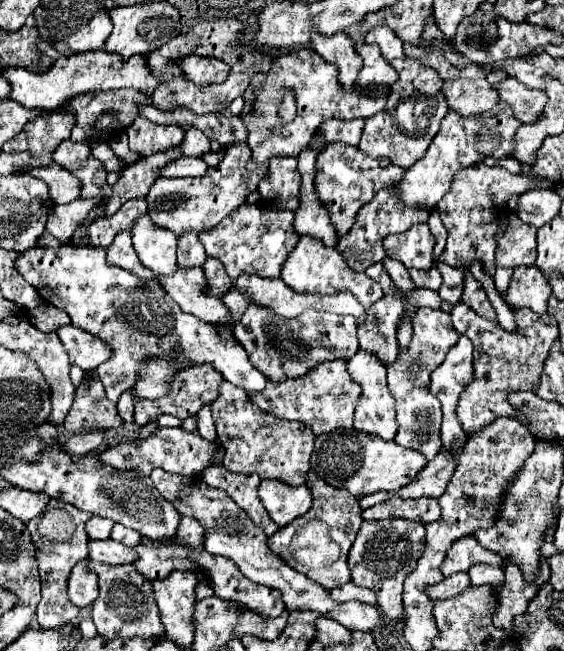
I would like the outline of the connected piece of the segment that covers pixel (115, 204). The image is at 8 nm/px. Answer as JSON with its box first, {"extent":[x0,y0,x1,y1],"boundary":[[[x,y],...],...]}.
{"extent":[106,158,158,216],"boundary":[[[142,158],[128,166],[120,180],[112,186],[112,196],[106,206],[106,214],[112,216],[120,210],[120,206],[132,198],[144,198],[152,186],[152,182],[158,178],[158,170],[152,170],[150,158]]]}

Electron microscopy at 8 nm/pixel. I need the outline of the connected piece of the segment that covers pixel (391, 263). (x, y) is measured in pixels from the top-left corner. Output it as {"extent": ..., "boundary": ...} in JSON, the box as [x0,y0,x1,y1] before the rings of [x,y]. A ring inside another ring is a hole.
{"extent":[382,256,414,290],"boundary":[[[386,256],[386,258],[382,260],[382,266],[384,266],[384,270],[388,272],[388,276],[392,278],[392,282],[394,282],[396,286],[400,286],[400,290],[408,290],[408,286],[414,286],[414,282],[408,278],[408,270],[406,270],[406,266],[404,266],[402,262]]]}

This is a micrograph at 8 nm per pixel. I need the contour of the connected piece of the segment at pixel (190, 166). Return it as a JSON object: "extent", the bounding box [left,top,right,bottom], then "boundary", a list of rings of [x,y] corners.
{"extent":[160,158,208,178],"boundary":[[[178,158],[178,160],[168,162],[164,168],[160,168],[160,176],[168,176],[168,178],[204,176],[206,170],[208,170],[208,166],[202,158]]]}

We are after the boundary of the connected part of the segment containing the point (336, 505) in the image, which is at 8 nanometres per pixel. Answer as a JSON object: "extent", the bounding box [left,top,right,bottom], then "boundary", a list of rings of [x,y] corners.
{"extent":[268,472,364,590],"boundary":[[[314,472],[308,474],[306,484],[312,490],[314,506],[304,516],[296,518],[296,522],[290,522],[288,526],[280,528],[268,540],[268,546],[272,546],[272,550],[280,554],[280,558],[284,558],[284,562],[296,566],[296,570],[300,570],[314,582],[320,582],[326,590],[332,590],[350,582],[350,568],[346,560],[356,532],[364,522],[362,508],[358,504],[358,498],[352,498],[348,490],[334,488],[324,480],[318,480]]]}

